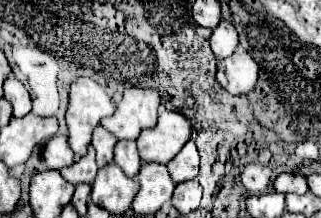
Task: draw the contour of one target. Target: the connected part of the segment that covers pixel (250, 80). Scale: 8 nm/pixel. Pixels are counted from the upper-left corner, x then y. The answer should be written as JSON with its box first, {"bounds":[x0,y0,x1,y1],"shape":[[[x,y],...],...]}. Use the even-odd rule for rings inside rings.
{"bounds":[216,52,258,94],"shape":[[[234,52],[218,62],[216,80],[230,94],[248,94],[258,80],[258,64],[248,52]]]}

